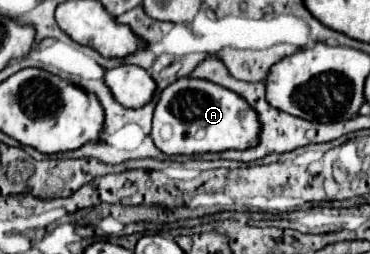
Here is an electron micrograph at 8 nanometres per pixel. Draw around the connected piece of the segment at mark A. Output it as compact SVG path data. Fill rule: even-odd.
M187 76L159 94L150 136L155 146L169 156L205 154L251 148L257 144L259 128L255 110L241 96L209 80Z

